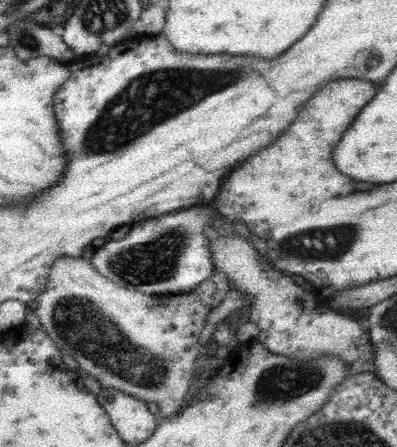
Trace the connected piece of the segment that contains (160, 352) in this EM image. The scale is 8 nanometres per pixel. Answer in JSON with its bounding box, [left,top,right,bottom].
[35,256,231,419]

